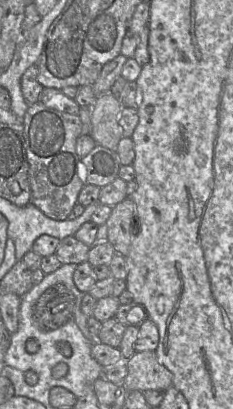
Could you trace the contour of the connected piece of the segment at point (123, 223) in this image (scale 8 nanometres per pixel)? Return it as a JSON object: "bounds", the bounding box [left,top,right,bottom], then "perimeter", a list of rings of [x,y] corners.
{"bounds":[106,198,136,257],"perimeter":[[[126,198],[113,206],[106,225],[108,227],[107,240],[116,253],[126,257],[136,233],[136,212],[133,200]]]}

